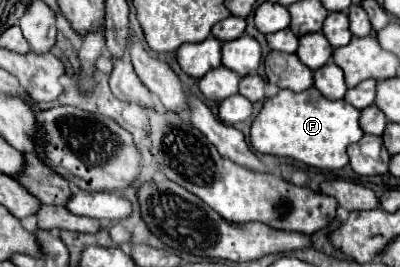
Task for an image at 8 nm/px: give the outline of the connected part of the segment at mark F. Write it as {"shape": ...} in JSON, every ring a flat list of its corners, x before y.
{"shape":[[312,86,304,92,280,90,274,98,268,98,252,122,250,144,260,154,292,158,322,170,340,170,348,164,348,144,358,142,362,136,360,112,346,100,326,100]]}

